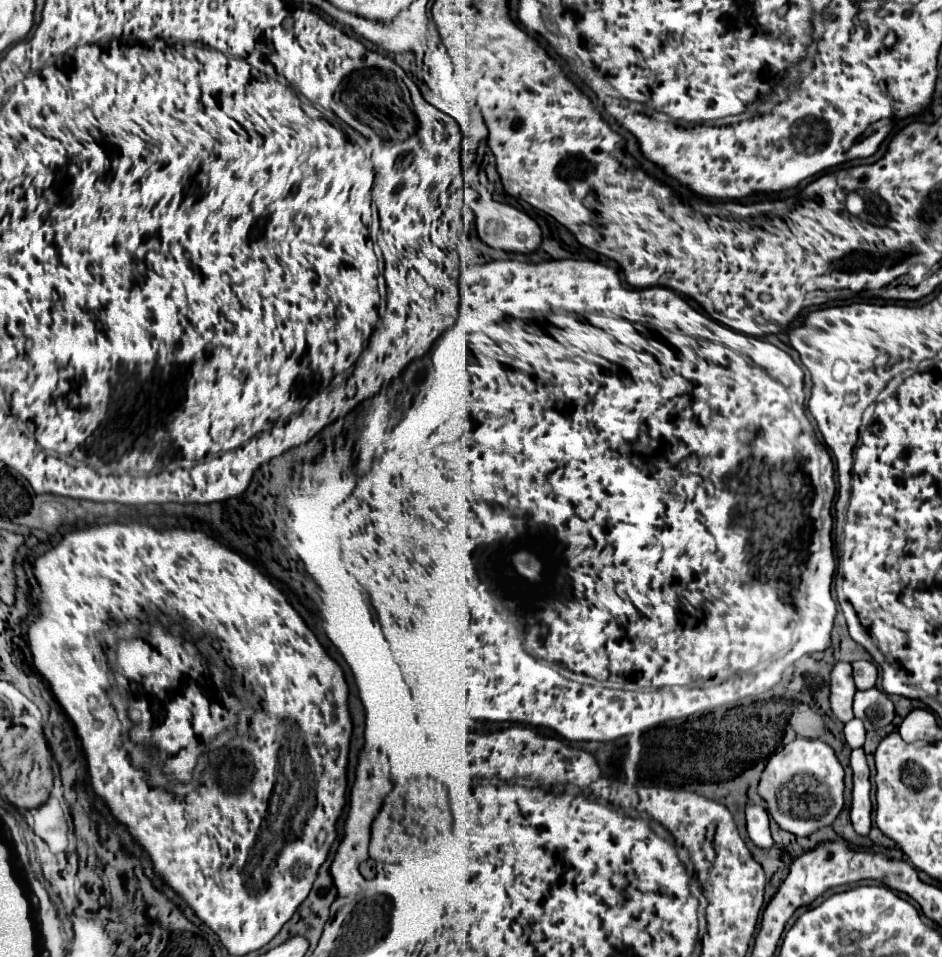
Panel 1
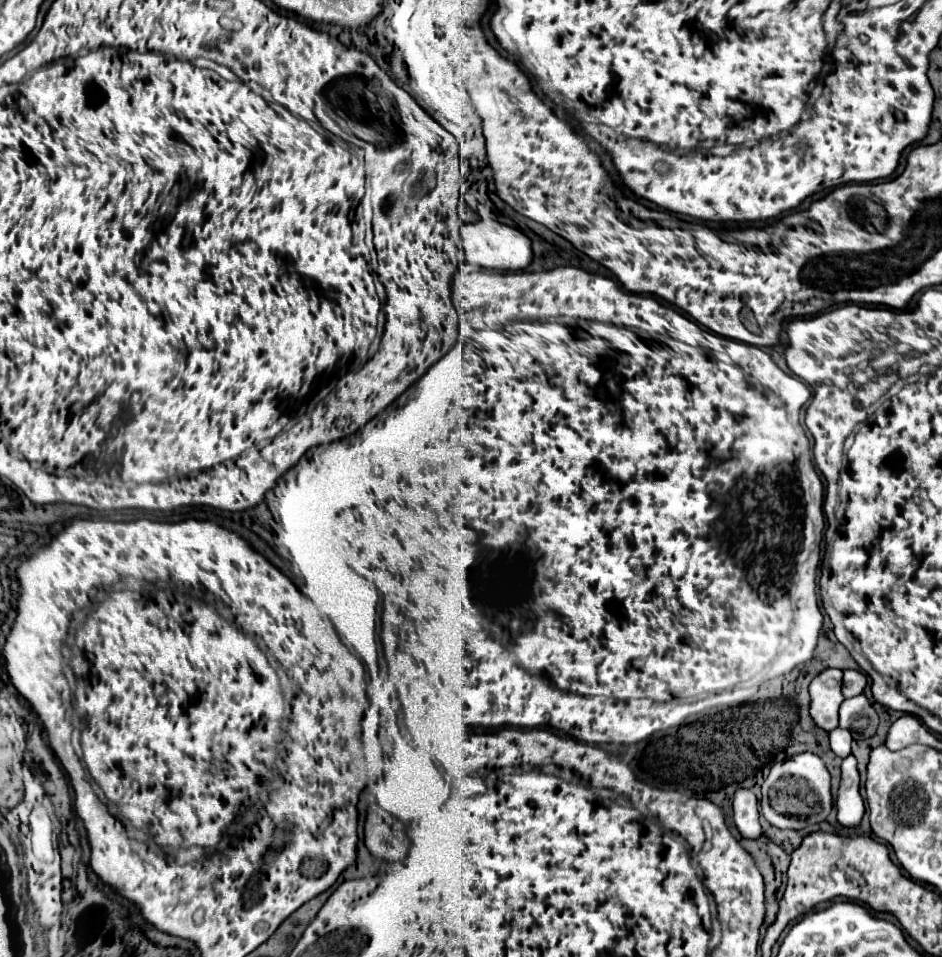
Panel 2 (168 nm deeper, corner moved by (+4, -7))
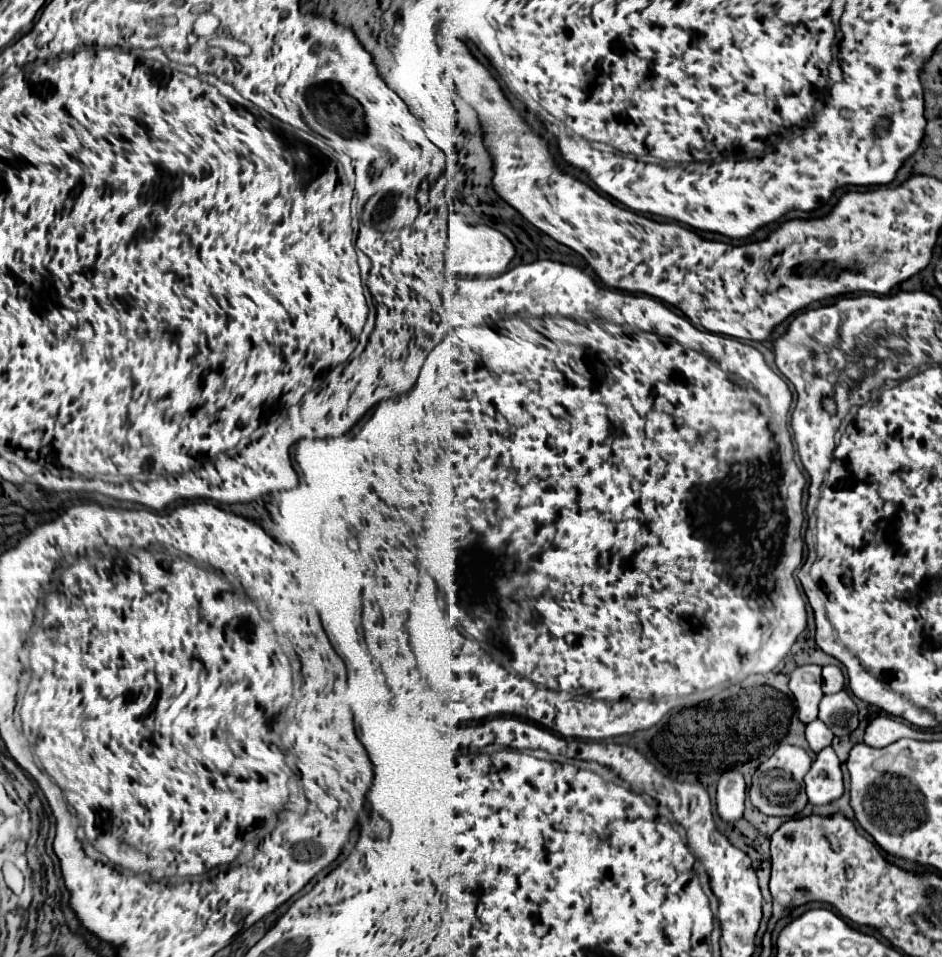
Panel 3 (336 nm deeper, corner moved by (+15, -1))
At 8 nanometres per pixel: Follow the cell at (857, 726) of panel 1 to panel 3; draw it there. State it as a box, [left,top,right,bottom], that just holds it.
[805,719,833,753]

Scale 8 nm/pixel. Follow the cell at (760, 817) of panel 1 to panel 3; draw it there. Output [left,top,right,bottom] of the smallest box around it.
[717,771,745,823]

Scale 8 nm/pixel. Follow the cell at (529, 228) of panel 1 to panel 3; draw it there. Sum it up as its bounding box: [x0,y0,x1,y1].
[445,221,515,277]

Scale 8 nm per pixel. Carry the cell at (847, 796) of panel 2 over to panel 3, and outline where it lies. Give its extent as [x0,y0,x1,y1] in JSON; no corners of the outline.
[805,747,843,805]

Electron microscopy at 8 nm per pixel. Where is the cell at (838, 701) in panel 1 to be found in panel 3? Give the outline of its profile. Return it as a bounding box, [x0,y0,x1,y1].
[789,665,823,725]

